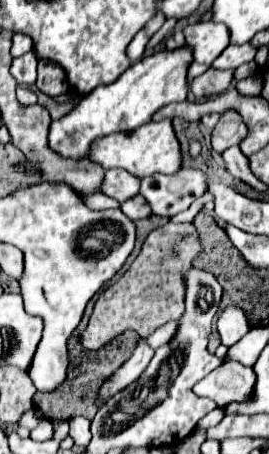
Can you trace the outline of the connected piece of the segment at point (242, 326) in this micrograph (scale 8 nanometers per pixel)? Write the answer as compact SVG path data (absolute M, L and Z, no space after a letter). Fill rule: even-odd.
M231 305L221 313L221 317L217 321L217 329L219 329L219 335L221 335L221 343L231 347L243 335L247 335L251 331L251 323L247 321L245 313L239 307Z

